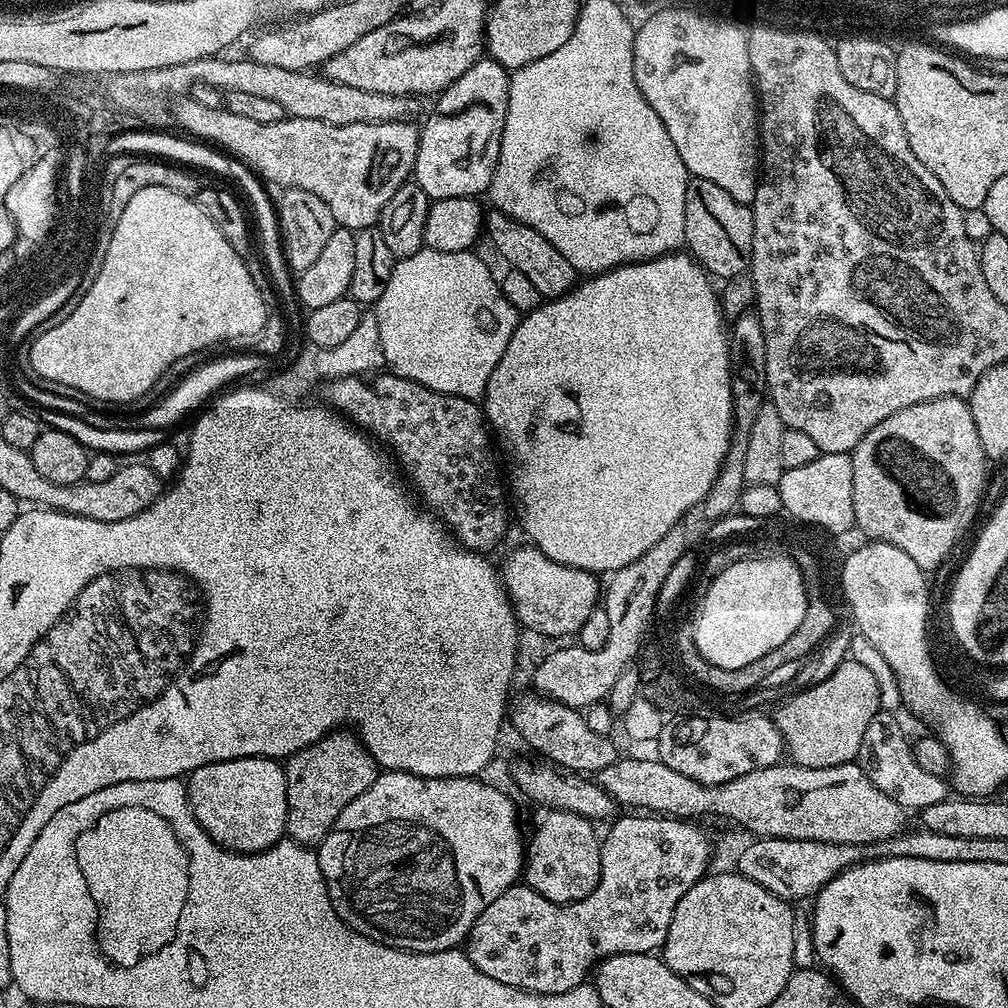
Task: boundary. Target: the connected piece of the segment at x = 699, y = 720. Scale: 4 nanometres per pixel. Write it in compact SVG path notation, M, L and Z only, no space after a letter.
M725 715L713 721L702 716L692 716L677 721L672 718L665 723L654 748L660 751L657 752L658 759L666 766L670 766L670 770L678 770L678 774L686 774L686 778L694 778L700 784L725 784L742 774L750 774L750 770L769 768L781 763L786 752L782 734L771 715L745 715L739 723L729 723Z

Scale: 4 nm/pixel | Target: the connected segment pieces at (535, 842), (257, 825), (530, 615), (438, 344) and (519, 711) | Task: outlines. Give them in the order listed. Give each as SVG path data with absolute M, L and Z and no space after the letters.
M543 806L532 816L532 837L526 840L523 883L555 904L586 898L600 881L600 842L597 825L573 812Z
M247 756L207 764L190 773L186 787L194 818L215 844L231 852L261 852L285 839L288 826L286 778L283 767L275 759Z
M535 546L516 548L502 564L504 589L508 591L508 601L516 612L517 621L525 629L541 632L544 636L572 636L580 631L582 622L598 606L602 596L602 584L597 573L587 572L574 566L564 566L546 558L542 550Z
M421 248L419 252L397 259L394 270L390 274L390 282L386 290L382 293L382 298L374 306L374 315L378 322L378 335L382 337L382 354L387 371L393 376L410 378L410 382L418 382L435 392L442 394L454 394L467 400L479 401L486 390L486 382L490 382L490 374L494 374L494 366L498 366L498 358L502 358L502 353L506 351L506 342L510 342L510 334L514 334L518 311L514 305L508 301L506 293L500 289L498 281L492 277L492 272L488 269L488 264L484 260L476 257L475 251L467 252L435 252L433 248Z
M528 690L525 696L515 697L510 708L510 724L536 752L541 752L545 761L573 774L595 774L606 770L606 766L618 759L613 737L603 736L590 730L583 711L566 706L562 702Z

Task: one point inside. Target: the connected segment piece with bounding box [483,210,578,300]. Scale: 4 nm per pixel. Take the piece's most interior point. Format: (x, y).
(521, 246)

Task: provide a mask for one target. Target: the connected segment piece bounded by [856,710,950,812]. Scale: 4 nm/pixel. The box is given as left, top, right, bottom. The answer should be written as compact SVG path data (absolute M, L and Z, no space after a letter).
M887 710L876 712L870 720L862 736L856 763L878 790L893 798L904 810L913 808L913 811L919 812L926 806L947 799L950 794L949 783L943 777L929 774L918 765L901 722Z

